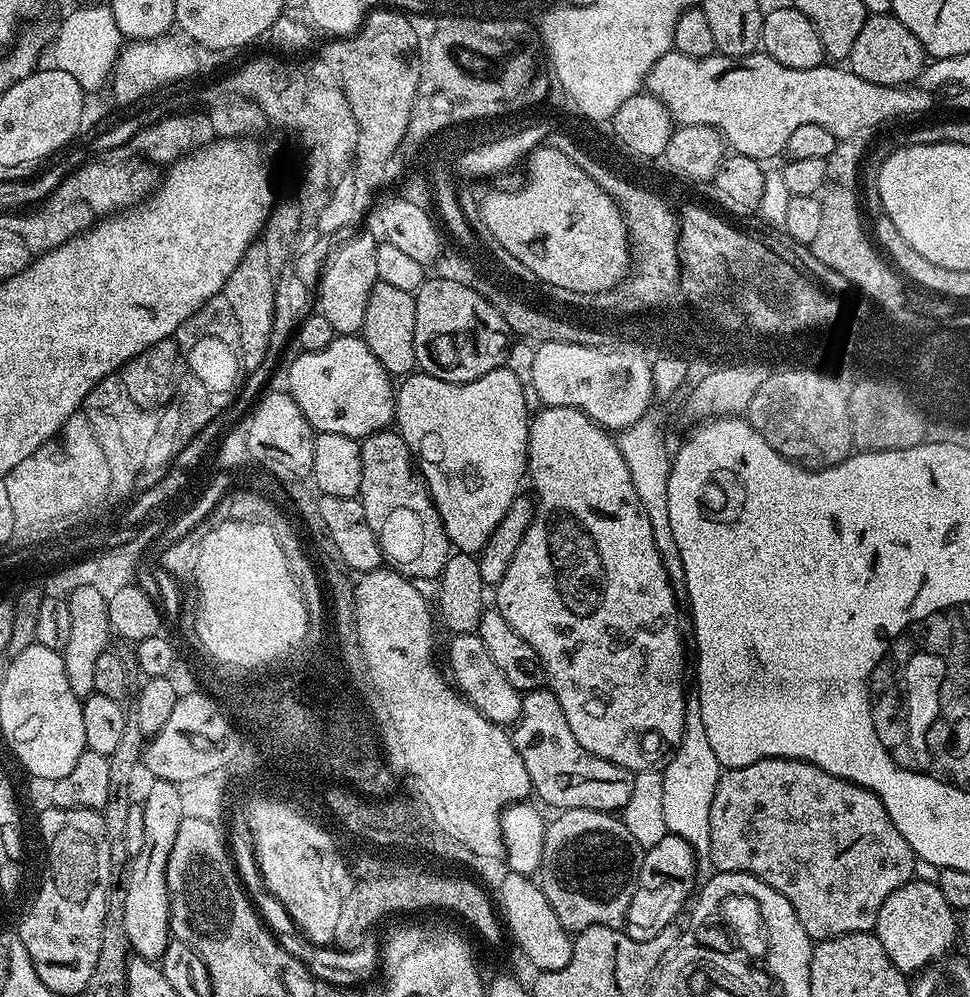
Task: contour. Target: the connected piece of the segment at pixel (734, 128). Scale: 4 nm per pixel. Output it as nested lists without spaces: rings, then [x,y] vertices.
[[[675,50],[667,52],[658,58],[658,62],[654,62],[646,81],[646,90],[658,98],[666,110],[670,110],[677,125],[710,126],[720,132],[727,147],[734,150],[735,155],[749,156],[761,162],[768,162],[771,156],[781,155],[786,142],[790,142],[790,134],[794,134],[798,126],[814,122],[816,126],[826,126],[826,130],[830,130],[830,134],[837,138],[849,136],[858,130],[876,130],[879,124],[896,120],[899,116],[923,117],[920,115],[932,108],[933,96],[931,91],[919,86],[891,88],[866,82],[847,67],[833,66],[828,62],[810,70],[794,70],[790,66],[782,66],[782,62],[774,62],[774,58],[770,58],[763,50],[757,50],[750,56],[713,54],[702,58],[690,58],[690,54]]]

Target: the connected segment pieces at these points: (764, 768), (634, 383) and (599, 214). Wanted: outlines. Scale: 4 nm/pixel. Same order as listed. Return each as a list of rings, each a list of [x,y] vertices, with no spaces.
[[[766,758],[762,762],[754,762],[750,766],[741,768],[729,768],[721,771],[720,781],[714,790],[714,802],[710,806],[710,859],[712,867],[717,872],[745,872],[778,890],[790,906],[794,906],[794,914],[798,914],[798,922],[802,922],[802,930],[810,934],[814,942],[838,938],[846,934],[858,934],[859,932],[872,932],[876,927],[878,910],[882,910],[882,902],[913,879],[912,872],[918,865],[918,857],[912,848],[902,838],[898,826],[890,818],[886,806],[882,806],[880,799],[868,788],[858,786],[849,780],[838,778],[818,766],[814,766],[805,760],[787,760],[786,758]]]
[[[544,342],[537,343],[534,350],[536,353],[532,356],[532,384],[530,380],[530,388],[536,391],[536,396],[541,401],[541,405],[553,408],[554,406],[566,406],[567,408],[576,408],[580,412],[584,412],[588,417],[597,422],[605,422],[604,420],[612,420],[612,424],[616,430],[624,430],[640,420],[644,415],[649,412],[651,400],[654,400],[654,389],[652,387],[652,366],[649,357],[644,357],[644,352],[636,344],[623,344],[617,342],[612,347],[588,347],[586,345],[576,345],[570,342]]]
[[[541,146],[529,153],[526,159],[524,185],[517,192],[503,192],[496,188],[480,200],[480,220],[484,228],[512,255],[511,259],[534,270],[543,281],[563,286],[565,289],[613,287],[622,282],[633,264],[627,223],[620,208],[602,186],[594,182],[582,166],[570,162],[562,150]]]

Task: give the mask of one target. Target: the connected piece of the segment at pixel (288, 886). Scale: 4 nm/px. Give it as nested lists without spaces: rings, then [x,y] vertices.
[[[262,796],[262,799],[253,799],[250,803],[250,830],[253,836],[253,846],[255,848],[255,858],[257,860],[260,874],[265,882],[267,890],[276,897],[287,910],[288,917],[295,925],[295,929],[302,934],[309,942],[320,945],[322,947],[333,947],[339,949],[343,944],[350,944],[352,940],[358,938],[358,934],[364,930],[364,928],[356,928],[356,932],[348,932],[348,936],[340,936],[340,940],[328,940],[328,936],[332,936],[332,928],[336,928],[336,916],[340,916],[340,904],[344,904],[344,892],[348,892],[348,874],[346,870],[342,870],[342,864],[338,858],[334,858],[334,848],[332,848],[332,842],[328,840],[331,835],[331,831],[325,830],[302,813],[298,812],[295,805],[282,803],[282,801],[275,799],[271,796]]]

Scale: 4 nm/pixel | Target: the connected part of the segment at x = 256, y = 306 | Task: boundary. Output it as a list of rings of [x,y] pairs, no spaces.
[[[253,246],[246,250],[242,262],[234,266],[234,274],[226,278],[223,296],[226,302],[234,309],[234,318],[238,318],[238,337],[240,348],[246,350],[245,361],[249,372],[258,370],[258,366],[268,360],[267,347],[264,340],[270,340],[271,327],[274,323],[274,300],[276,286],[270,286],[274,273],[270,262],[266,258],[264,246]]]

